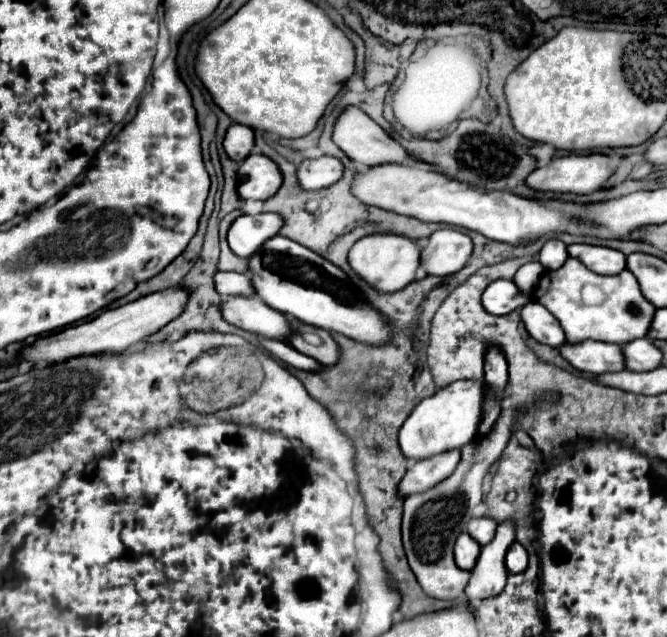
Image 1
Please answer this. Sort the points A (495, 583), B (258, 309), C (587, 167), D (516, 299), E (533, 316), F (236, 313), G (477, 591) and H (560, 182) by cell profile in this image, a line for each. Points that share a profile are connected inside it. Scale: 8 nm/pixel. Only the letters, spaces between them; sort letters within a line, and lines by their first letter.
A G
B F
C H
D
E

